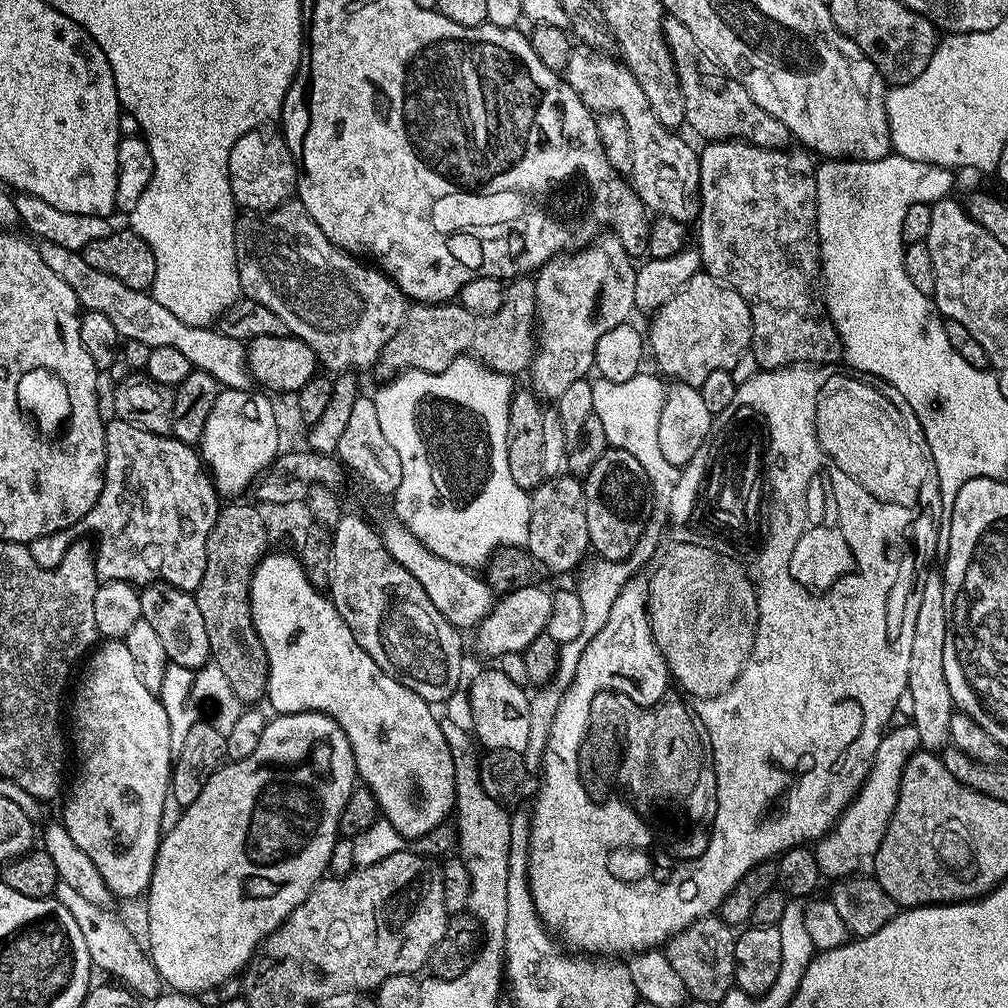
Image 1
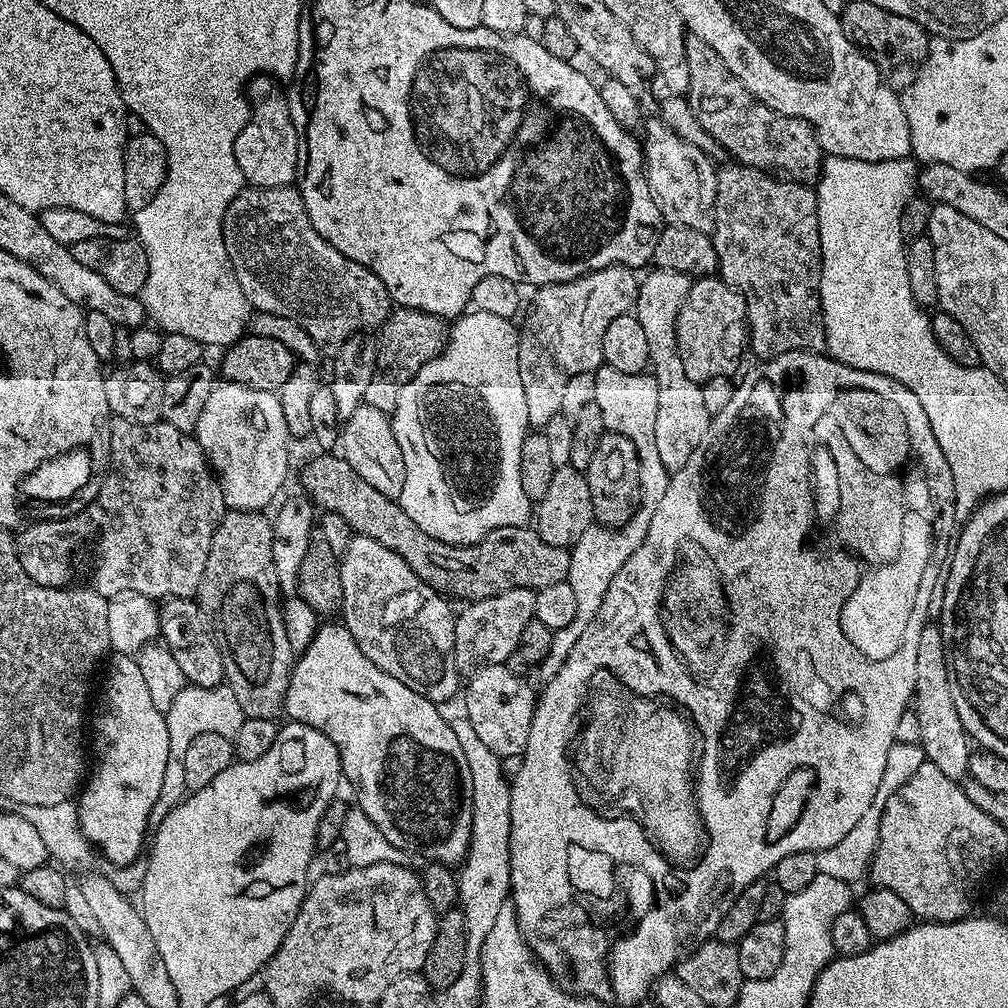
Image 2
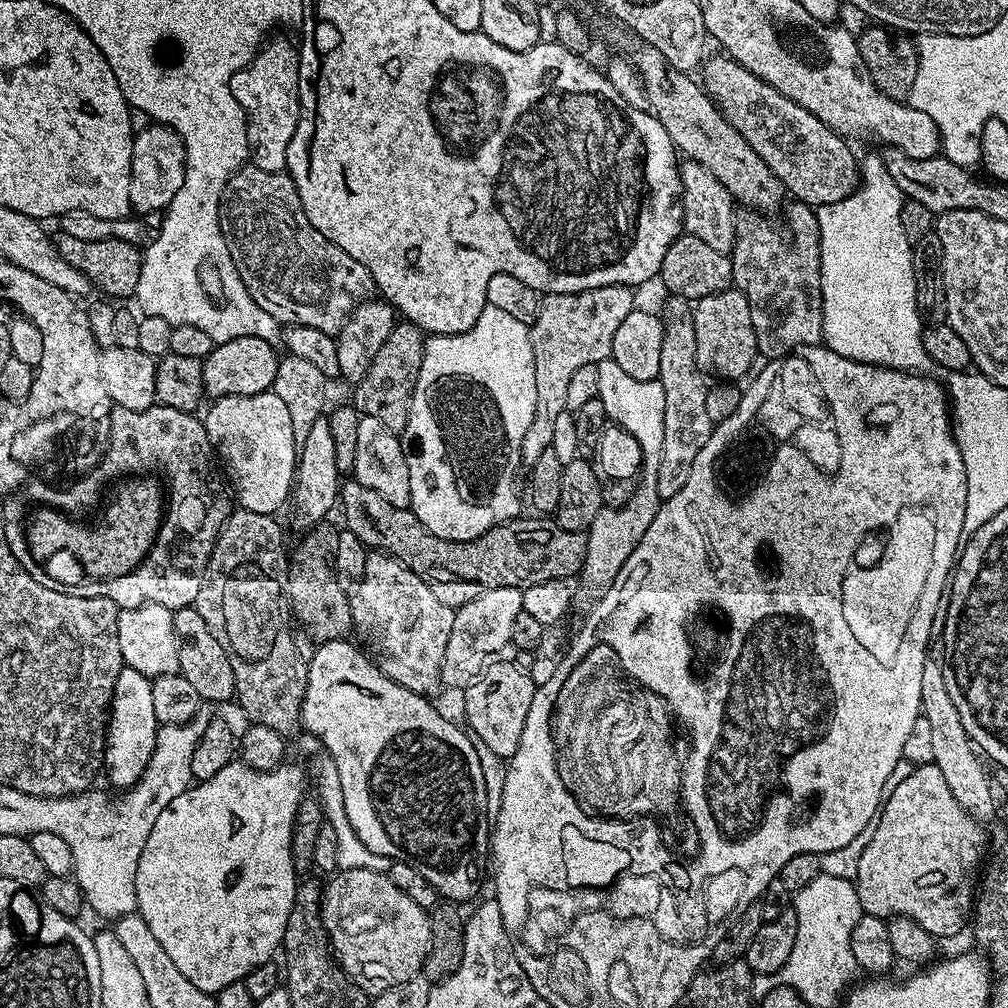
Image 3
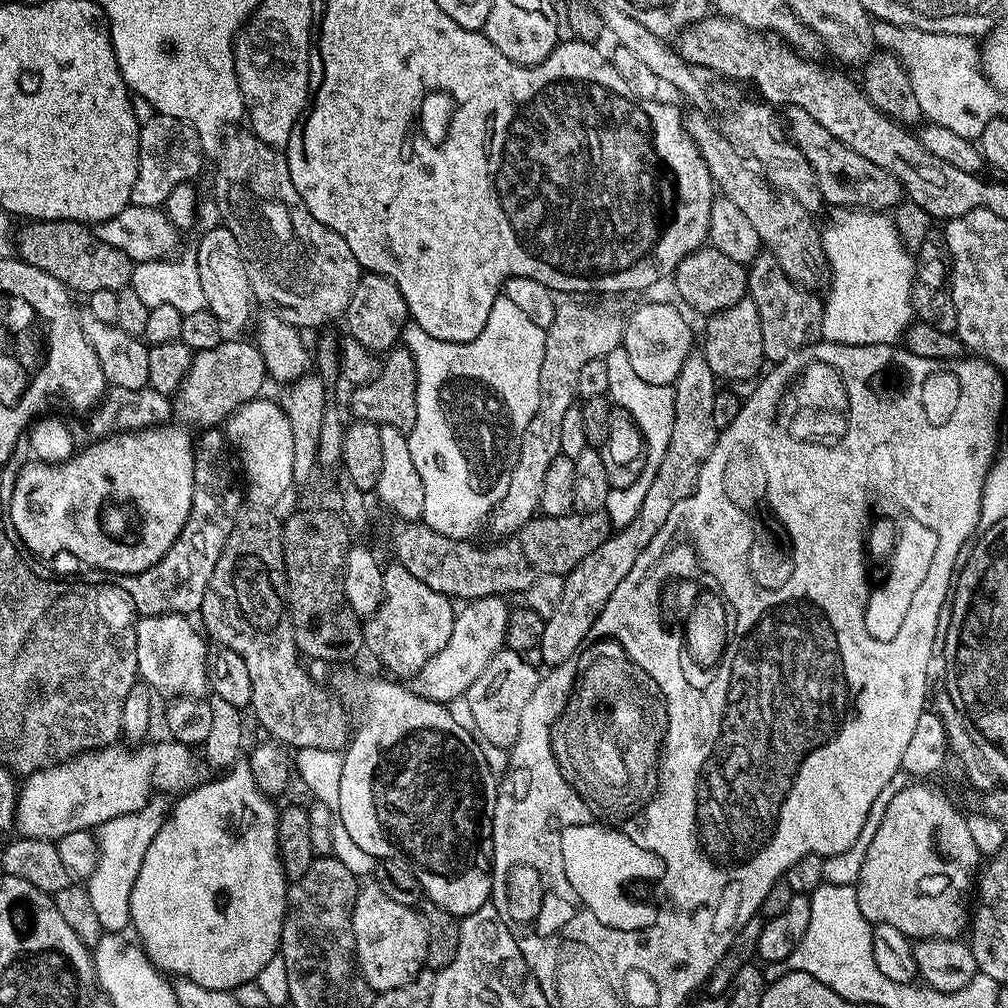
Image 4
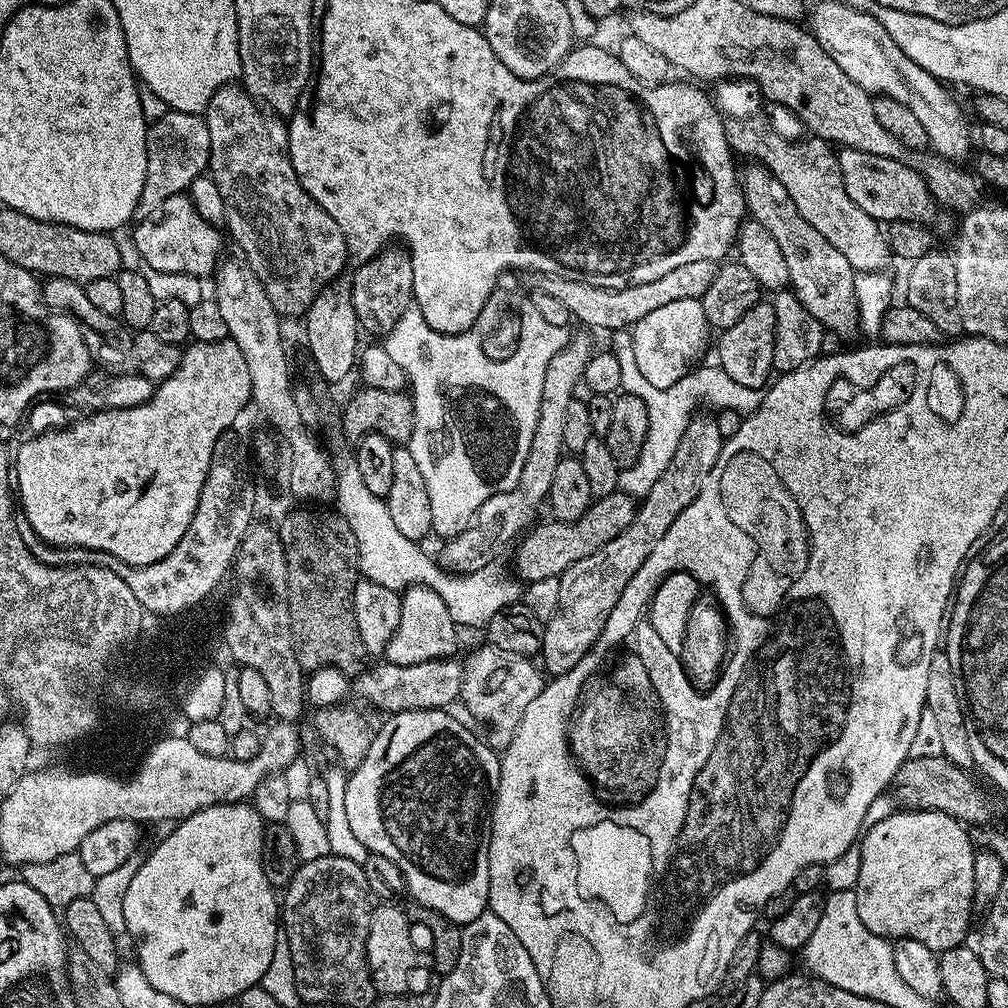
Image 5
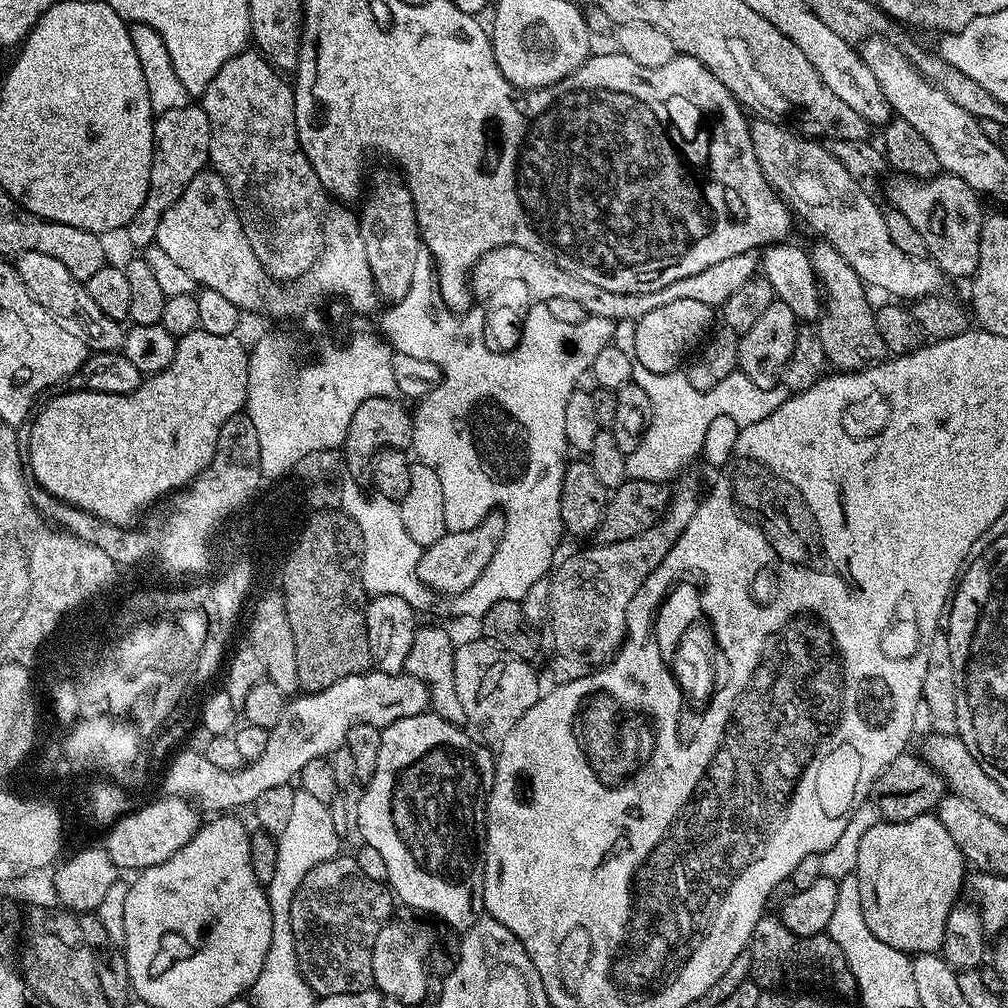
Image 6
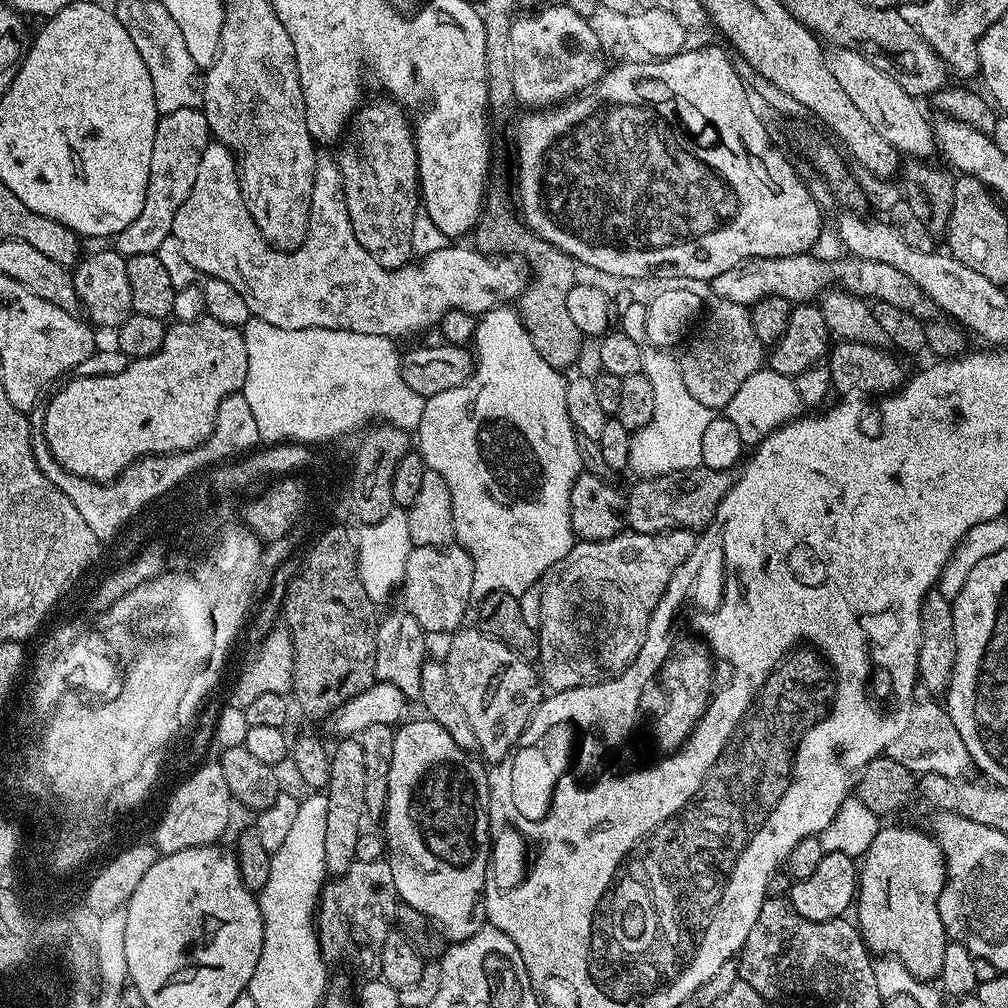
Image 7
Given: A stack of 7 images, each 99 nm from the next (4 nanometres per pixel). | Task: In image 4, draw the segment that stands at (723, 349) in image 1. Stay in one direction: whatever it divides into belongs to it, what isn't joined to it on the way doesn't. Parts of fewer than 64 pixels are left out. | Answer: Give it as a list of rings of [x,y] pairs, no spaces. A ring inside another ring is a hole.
[[[750,298],[734,302],[721,312],[711,313],[704,328],[702,351],[710,370],[721,381],[733,382],[744,379],[757,379],[760,367],[766,364],[762,350],[762,322],[758,319],[758,306]]]

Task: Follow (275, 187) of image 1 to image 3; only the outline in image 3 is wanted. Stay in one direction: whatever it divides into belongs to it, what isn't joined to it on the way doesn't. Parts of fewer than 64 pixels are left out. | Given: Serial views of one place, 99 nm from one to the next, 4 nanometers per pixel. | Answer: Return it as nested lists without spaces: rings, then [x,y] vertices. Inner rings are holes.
[[[272,40],[261,44],[256,57],[242,70],[238,70],[230,78],[230,90],[234,98],[244,107],[248,118],[248,150],[251,163],[262,170],[282,172],[288,167],[288,147],[290,138],[294,138],[294,130],[298,126],[300,117],[300,91],[298,78],[300,77],[300,54],[295,43],[288,40]]]

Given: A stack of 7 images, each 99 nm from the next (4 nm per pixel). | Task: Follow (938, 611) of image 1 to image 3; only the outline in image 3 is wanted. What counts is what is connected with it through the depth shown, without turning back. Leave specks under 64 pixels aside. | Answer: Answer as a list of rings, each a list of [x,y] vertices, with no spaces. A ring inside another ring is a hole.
[[[929,658],[922,666],[922,698],[920,699],[922,720],[923,723],[928,723],[931,763],[936,764],[938,770],[942,770],[942,778],[946,778],[946,786],[950,786],[950,794],[954,794],[958,806],[962,806],[966,814],[981,822],[992,819],[995,821],[998,816],[998,800],[994,795],[994,784],[990,779],[989,769],[987,767],[984,769],[985,761],[981,753],[966,734],[966,726],[962,726],[962,717],[958,715],[958,709],[950,699],[950,689],[946,687],[943,667],[937,661],[935,664],[934,660]]]

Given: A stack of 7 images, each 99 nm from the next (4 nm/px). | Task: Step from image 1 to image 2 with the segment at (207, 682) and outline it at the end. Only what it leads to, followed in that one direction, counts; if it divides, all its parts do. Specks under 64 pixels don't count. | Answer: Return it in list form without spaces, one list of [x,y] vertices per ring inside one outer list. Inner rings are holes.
[[[186,686],[174,698],[174,706],[165,715],[166,730],[170,734],[170,754],[166,762],[166,774],[162,778],[162,790],[158,802],[152,808],[153,817],[163,818],[171,808],[176,807],[186,795],[186,773],[182,771],[182,758],[186,754],[186,746],[198,738],[198,734],[217,732],[226,737],[233,737],[245,720],[242,706],[238,706],[238,698],[226,686],[219,688],[203,688],[202,686]]]

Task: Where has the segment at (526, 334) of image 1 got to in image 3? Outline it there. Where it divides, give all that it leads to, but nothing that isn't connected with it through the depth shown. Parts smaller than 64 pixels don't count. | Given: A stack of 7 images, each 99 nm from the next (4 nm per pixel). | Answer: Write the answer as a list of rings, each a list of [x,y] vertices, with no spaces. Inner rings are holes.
[[[397,322],[394,330],[390,330],[390,338],[382,342],[374,362],[370,362],[370,370],[366,370],[366,378],[355,384],[353,392],[356,393],[350,397],[361,416],[378,418],[378,422],[382,422],[382,426],[391,432],[403,432],[406,418],[410,418],[410,402],[418,382],[418,370],[422,370],[425,339],[425,333],[415,324]]]

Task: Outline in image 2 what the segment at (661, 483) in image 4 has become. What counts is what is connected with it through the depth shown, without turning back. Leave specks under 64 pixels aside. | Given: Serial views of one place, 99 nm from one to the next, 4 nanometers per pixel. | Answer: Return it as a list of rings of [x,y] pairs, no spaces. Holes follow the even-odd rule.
[[[653,267],[651,271],[645,280],[643,277],[639,281],[634,315],[638,322],[642,322],[648,347],[648,362],[651,371],[656,371],[654,383],[658,394],[658,414],[654,414],[654,446],[658,446],[658,458],[662,458],[662,466],[666,466],[671,474],[683,472],[693,463],[698,442],[706,438],[710,417],[702,402],[700,385],[686,378],[682,354],[678,354],[676,323],[682,302],[686,302],[686,294],[690,294],[693,277],[669,268]]]

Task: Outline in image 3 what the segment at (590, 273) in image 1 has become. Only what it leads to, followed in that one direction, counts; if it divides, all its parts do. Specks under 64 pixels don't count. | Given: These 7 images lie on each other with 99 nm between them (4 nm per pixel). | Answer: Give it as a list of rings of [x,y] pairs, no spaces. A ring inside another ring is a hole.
[[[627,284],[602,286],[585,292],[567,292],[557,296],[545,295],[540,301],[538,318],[530,326],[532,333],[532,349],[534,350],[534,386],[536,387],[536,401],[534,402],[534,418],[526,435],[522,437],[521,461],[530,466],[542,458],[547,448],[554,442],[554,418],[566,411],[566,385],[580,367],[587,364],[599,365],[601,361],[609,359],[612,354],[614,330],[626,319],[626,314],[634,311],[632,304],[633,289]]]

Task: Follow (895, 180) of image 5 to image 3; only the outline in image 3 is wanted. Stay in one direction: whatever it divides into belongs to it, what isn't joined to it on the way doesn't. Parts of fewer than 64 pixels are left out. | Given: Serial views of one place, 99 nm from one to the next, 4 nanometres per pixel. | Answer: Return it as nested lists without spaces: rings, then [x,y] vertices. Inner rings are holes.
[[[709,55],[703,61],[702,87],[714,98],[726,122],[730,122],[730,126],[734,126],[734,130],[738,130],[738,134],[750,142],[754,154],[758,154],[758,158],[762,158],[762,162],[766,162],[766,166],[770,166],[770,170],[783,182],[785,193],[801,204],[813,206],[838,202],[849,196],[858,186],[858,156],[856,160],[855,154],[848,149],[849,141],[839,136],[833,128],[827,128],[814,114],[810,114],[810,110],[798,106],[798,102],[774,90],[774,86],[750,74],[750,70],[746,70],[731,56],[719,55]]]

